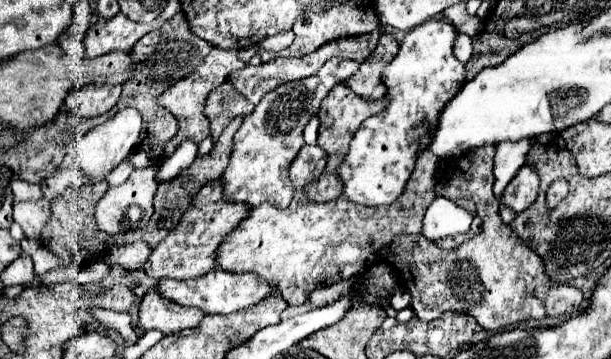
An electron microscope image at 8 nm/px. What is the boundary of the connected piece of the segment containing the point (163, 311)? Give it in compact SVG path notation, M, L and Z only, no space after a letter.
M154 288L142 298L138 326L142 330L160 330L164 334L196 328L206 314L200 308L182 308L172 300L162 300Z

